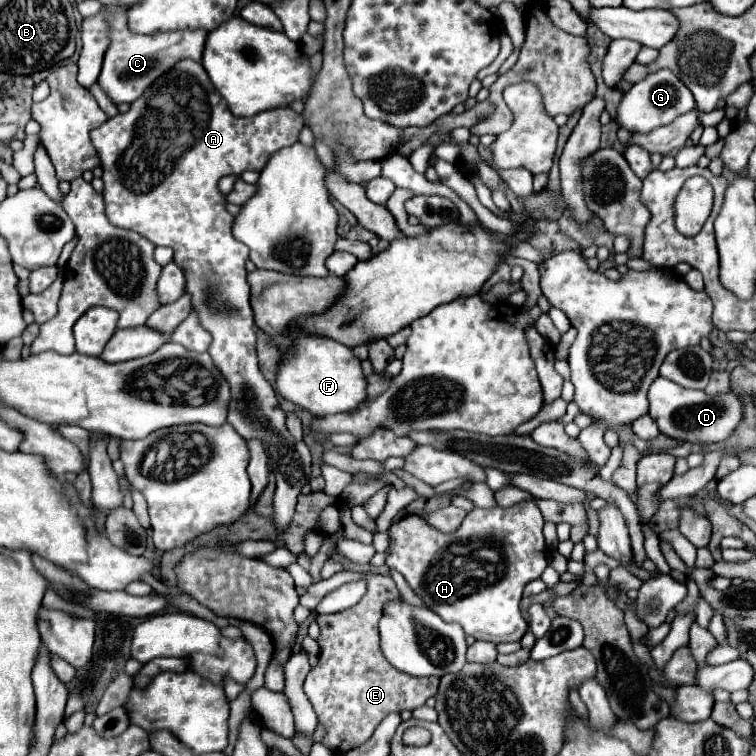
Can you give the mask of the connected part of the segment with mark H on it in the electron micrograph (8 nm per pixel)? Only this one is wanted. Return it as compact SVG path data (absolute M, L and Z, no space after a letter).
M532 499L508 509L472 509L452 533L438 531L418 515L406 515L390 527L394 547L386 565L404 575L426 607L444 621L460 623L466 635L492 643L520 641L528 631L520 613L522 589L548 566L542 525L544 517Z

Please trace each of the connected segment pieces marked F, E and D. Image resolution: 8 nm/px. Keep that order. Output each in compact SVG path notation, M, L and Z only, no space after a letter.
M300 337L294 343L296 351L280 363L278 369L278 393L294 405L310 411L312 415L348 413L354 411L366 399L368 381L362 375L360 359L352 349L326 337Z
M366 571L362 579L368 583L368 591L358 605L336 615L316 617L320 625L320 653L316 667L310 669L304 681L304 693L318 715L318 723L326 729L322 745L336 755L368 741L388 713L414 711L438 691L438 677L404 675L386 663L378 639L378 619L382 617L382 607L390 599L400 599L400 593L390 575Z
M658 377L652 383L648 391L648 399L650 399L648 413L656 421L662 435L688 441L688 443L696 443L696 445L712 445L712 443L726 441L734 433L734 427L738 427L744 415L742 401L734 395L734 391L708 395L706 391L680 387L664 377Z

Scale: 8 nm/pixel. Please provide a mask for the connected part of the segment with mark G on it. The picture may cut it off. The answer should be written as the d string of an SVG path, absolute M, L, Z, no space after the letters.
M660 69L650 73L644 81L630 87L630 91L624 93L618 109L616 109L616 123L618 127L630 131L630 133L648 133L656 127L672 123L676 117L688 113L696 107L696 101L690 93L690 89L674 75L670 69Z

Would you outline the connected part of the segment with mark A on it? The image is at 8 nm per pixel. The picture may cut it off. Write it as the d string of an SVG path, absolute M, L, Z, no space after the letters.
M184 59L156 83L152 83L152 87L148 87L144 95L130 105L130 111L118 113L90 133L92 145L104 169L104 205L110 223L122 229L138 231L154 245L170 245L174 249L174 261L186 275L186 293L192 295L192 307L196 309L196 313L202 313L202 327L212 335L208 353L230 385L232 399L228 403L228 423L244 439L262 439L266 447L270 469L276 475L272 519L280 529L290 523L296 507L296 497L310 479L310 451L304 441L296 441L286 429L284 411L278 405L276 393L258 369L256 325L248 301L250 287L246 283L244 267L248 259L248 247L232 237L234 217L226 211L226 195L218 189L218 181L224 175L262 171L272 153L298 141L302 127L302 115L294 113L290 107L268 109L250 119L234 117L226 107L226 101L216 93L204 67L200 63Z

